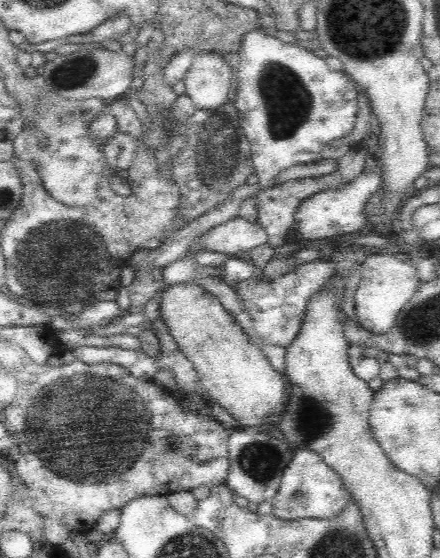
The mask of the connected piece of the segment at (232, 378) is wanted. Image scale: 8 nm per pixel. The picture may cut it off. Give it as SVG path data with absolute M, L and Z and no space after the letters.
M174 283L166 285L166 291L160 291L160 295L162 319L178 349L194 365L204 397L210 397L224 407L224 411L240 423L240 429L244 427L254 429L256 433L266 433L266 427L272 425L288 399L286 377L272 369L264 351L254 345L236 317L202 285Z

